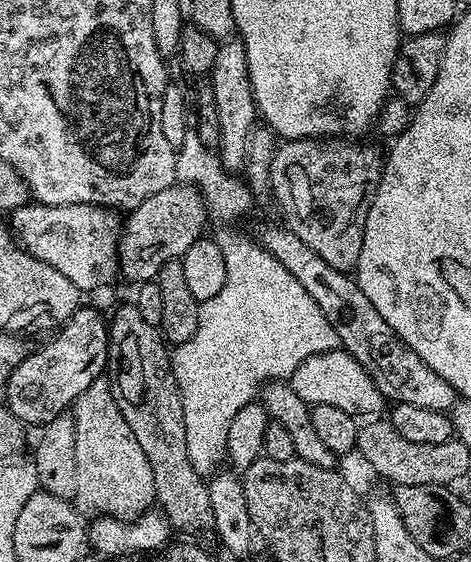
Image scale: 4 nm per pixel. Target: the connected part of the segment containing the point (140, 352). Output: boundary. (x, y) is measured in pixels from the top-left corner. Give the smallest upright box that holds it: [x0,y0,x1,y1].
[105,302,214,532]

